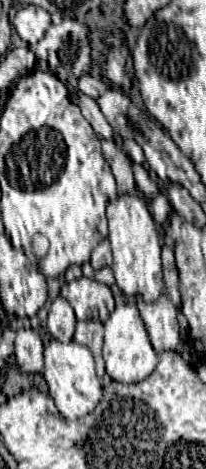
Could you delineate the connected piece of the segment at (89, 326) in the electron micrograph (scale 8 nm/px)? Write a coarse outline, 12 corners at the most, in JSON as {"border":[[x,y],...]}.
{"border":[[99,320],[78,321],[73,340],[85,344],[105,376],[104,326]]}

